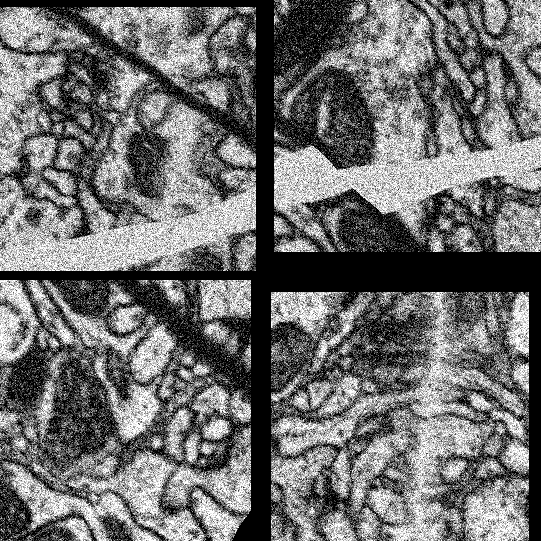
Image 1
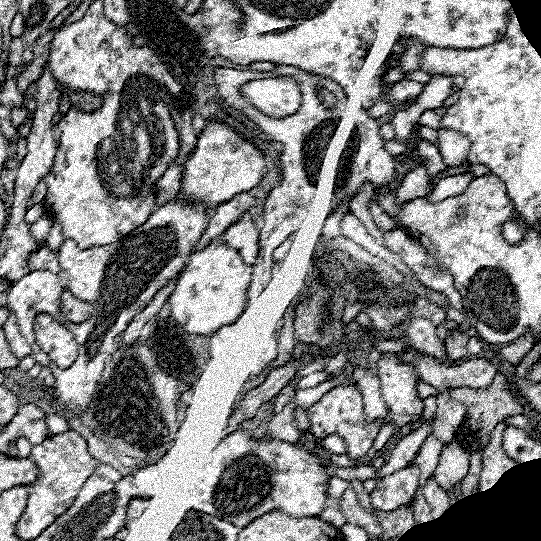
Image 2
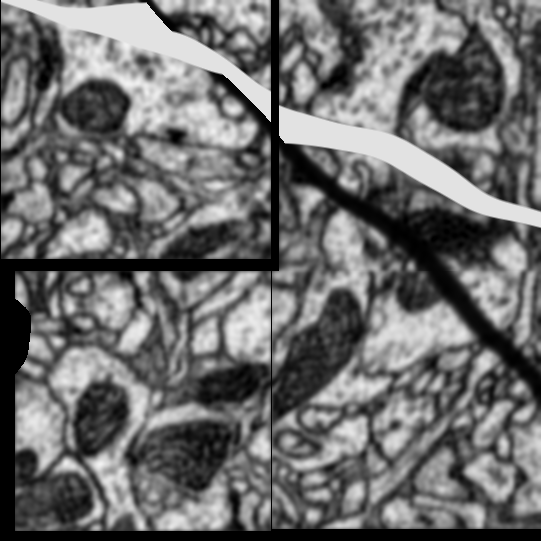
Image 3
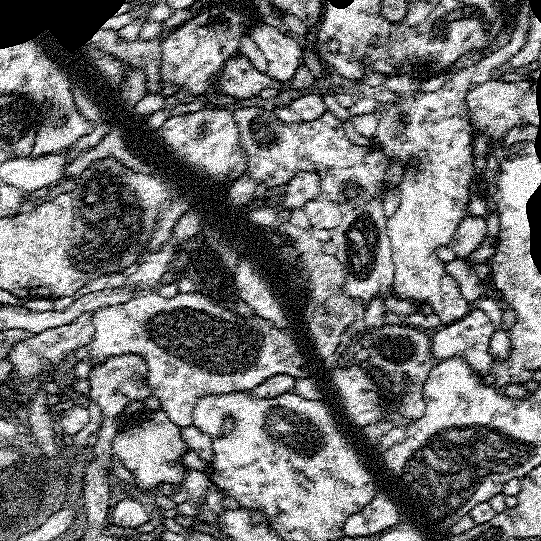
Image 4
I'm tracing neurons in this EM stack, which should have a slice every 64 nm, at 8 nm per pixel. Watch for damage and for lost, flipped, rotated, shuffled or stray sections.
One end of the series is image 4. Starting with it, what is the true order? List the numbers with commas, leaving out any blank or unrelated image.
4, 3, 2, 1

